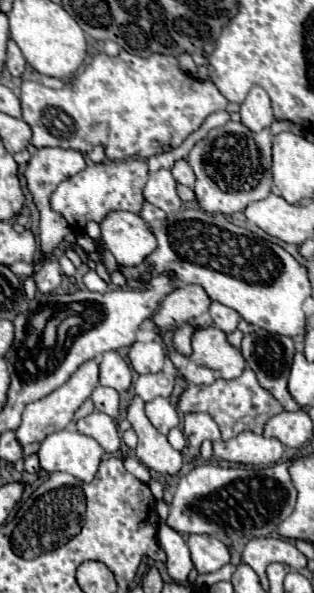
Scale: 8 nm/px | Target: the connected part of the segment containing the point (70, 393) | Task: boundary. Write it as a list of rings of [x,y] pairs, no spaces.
[[[88,360],[88,362],[84,362],[84,364],[70,376],[70,380],[68,380],[64,386],[60,386],[58,390],[54,390],[54,392],[48,394],[46,398],[42,398],[42,400],[32,402],[32,404],[26,406],[24,416],[22,416],[22,424],[20,424],[20,428],[16,430],[18,442],[20,442],[22,446],[32,444],[32,442],[42,442],[46,436],[64,430],[64,428],[72,422],[74,412],[82,406],[82,402],[84,402],[86,398],[90,398],[90,394],[92,394],[92,390],[94,390],[96,386],[98,386],[98,362],[96,362],[96,360]]]

